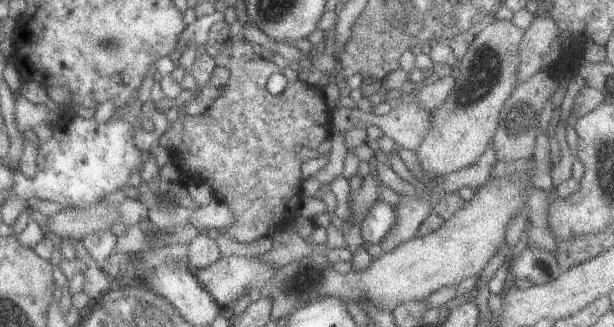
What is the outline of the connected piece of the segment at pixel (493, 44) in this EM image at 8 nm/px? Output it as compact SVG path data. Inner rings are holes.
M493 20L472 39L466 54L456 64L458 77L455 79L454 88L444 102L430 113L428 131L413 150L418 167L430 181L438 175L447 175L475 163L486 151L486 147L491 143L492 135L499 125L500 109L516 87L518 45L520 45L523 35L524 30L517 29L510 21Z

